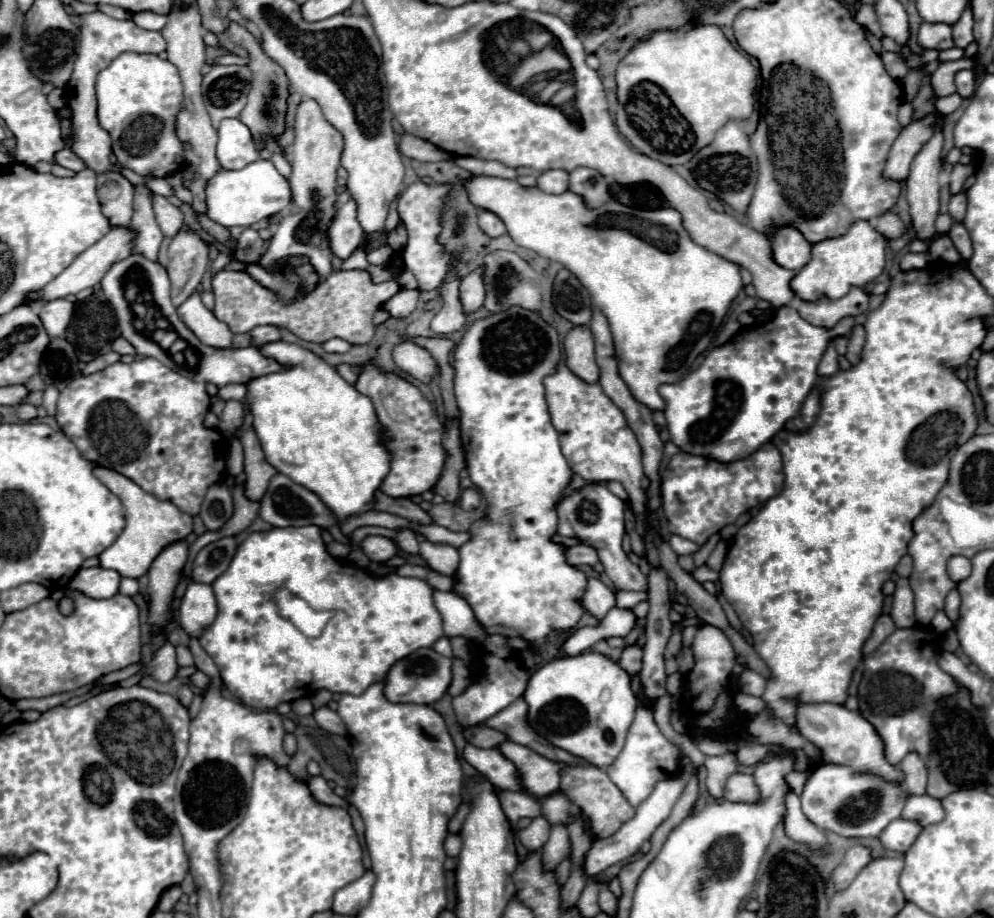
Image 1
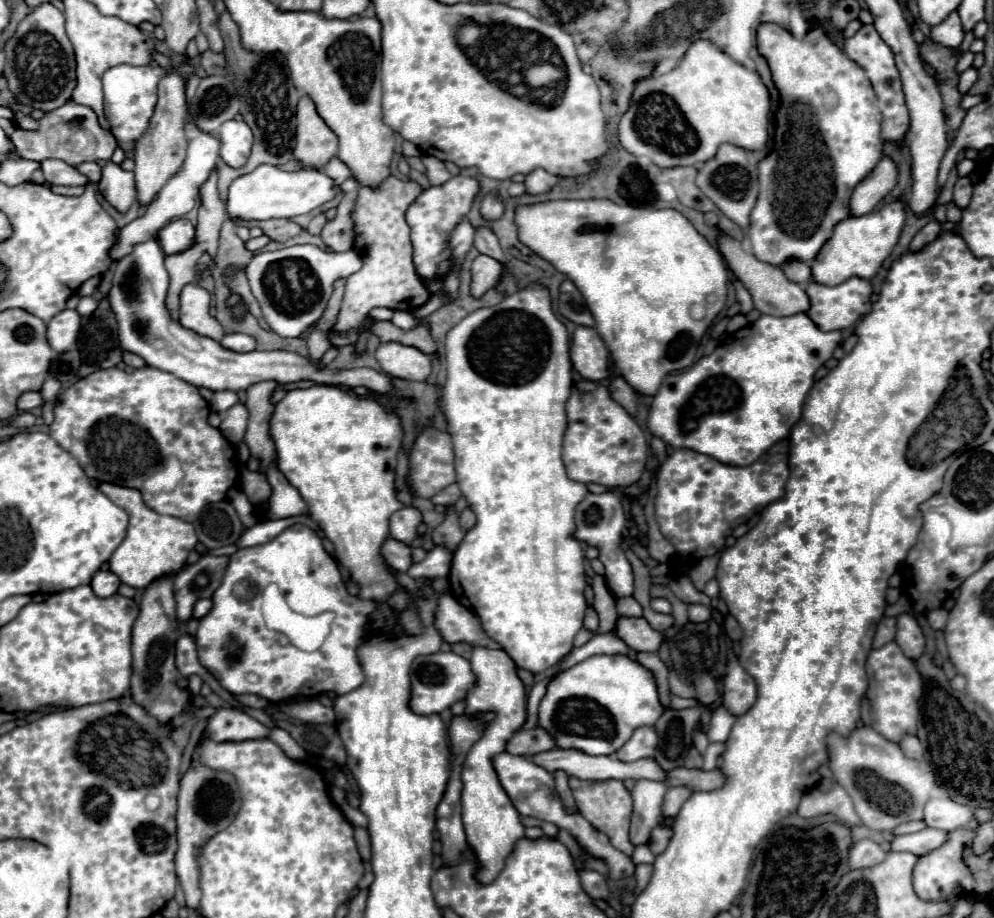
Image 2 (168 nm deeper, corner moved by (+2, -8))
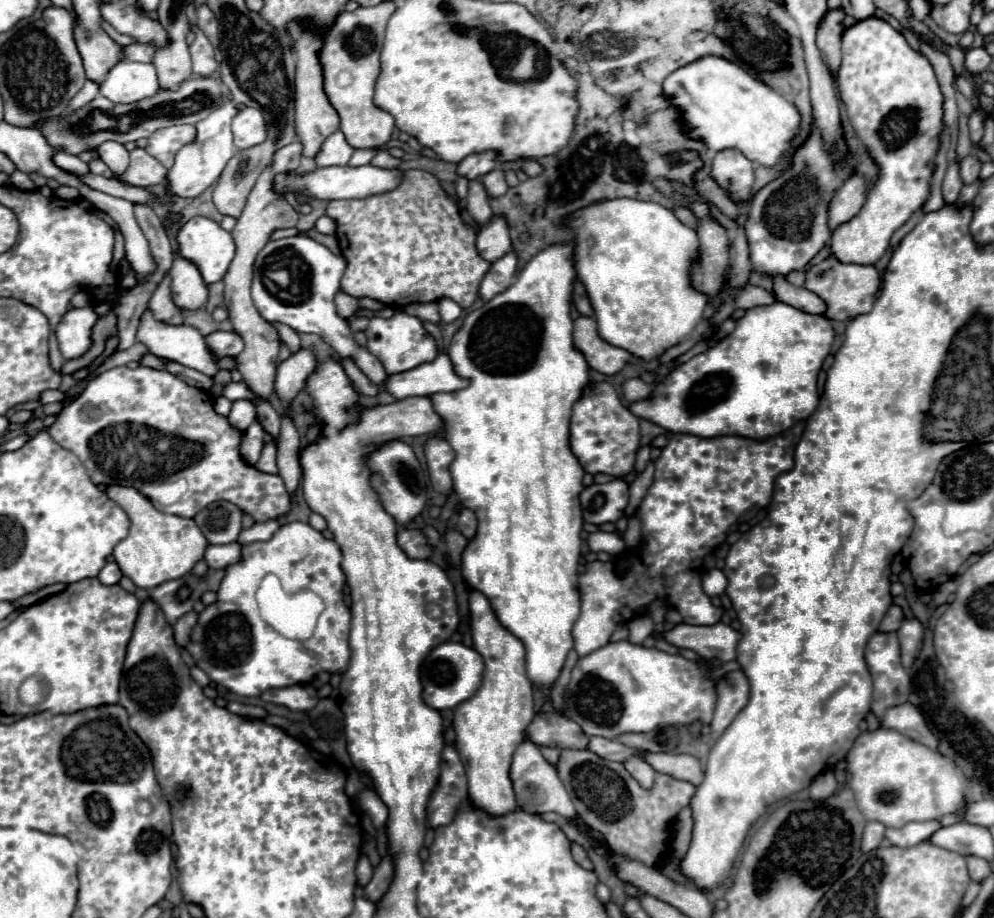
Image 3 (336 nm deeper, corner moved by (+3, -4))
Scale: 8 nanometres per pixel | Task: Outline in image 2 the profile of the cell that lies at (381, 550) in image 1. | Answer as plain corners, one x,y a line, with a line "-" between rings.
386,539
382,549
380,549
384,561
396,569
396,571
406,571
412,561
410,561
410,547
408,545
400,545
400,541
394,541
394,539

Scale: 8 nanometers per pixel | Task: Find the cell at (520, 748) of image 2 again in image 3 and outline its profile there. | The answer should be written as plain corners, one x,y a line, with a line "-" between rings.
551,711
535,715
527,727
527,741
557,749
587,749
589,735
585,735
575,721

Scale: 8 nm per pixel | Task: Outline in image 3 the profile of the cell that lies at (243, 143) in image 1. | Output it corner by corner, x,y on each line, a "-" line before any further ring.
255,107
241,109
239,115
233,119
233,137
239,149
249,149
263,143
267,137
267,125
261,109

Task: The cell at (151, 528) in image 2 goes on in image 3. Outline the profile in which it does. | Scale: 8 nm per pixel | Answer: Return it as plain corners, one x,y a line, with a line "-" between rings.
111,485
107,487
107,495
129,515
131,521
129,535
117,543
117,547
113,549
113,557
121,567
123,575
129,577
137,587
153,589
165,581
179,579
191,573
195,563
203,559
209,541
205,539
205,535
193,519
157,511
153,503
147,497
143,497
137,489

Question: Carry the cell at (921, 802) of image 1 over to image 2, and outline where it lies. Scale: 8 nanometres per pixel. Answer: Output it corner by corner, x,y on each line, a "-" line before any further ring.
950,797
930,799
924,805
922,821
926,823
926,827
944,829
944,831
952,831
952,829
958,829
958,827
970,827
970,829
976,827
974,809
960,805
960,803
952,801

